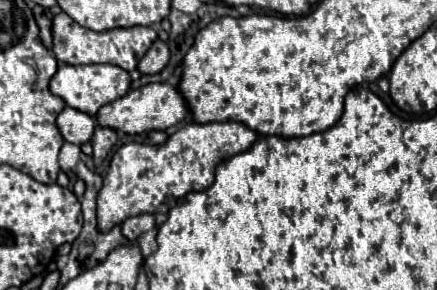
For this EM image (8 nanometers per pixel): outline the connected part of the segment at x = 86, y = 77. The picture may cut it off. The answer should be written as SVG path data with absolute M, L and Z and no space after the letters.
M59 65L57 73L49 83L49 89L53 95L61 97L69 107L83 111L87 115L95 115L101 105L123 97L129 91L129 85L129 73L115 65Z

